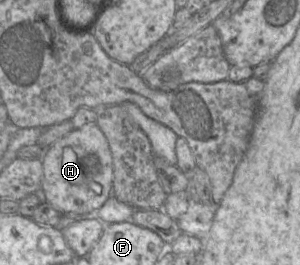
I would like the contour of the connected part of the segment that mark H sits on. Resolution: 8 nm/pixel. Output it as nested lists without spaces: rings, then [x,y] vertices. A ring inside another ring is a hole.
[[[96,123],[74,129],[49,146],[41,157],[46,201],[62,214],[96,212],[112,195],[113,160],[108,141]]]

